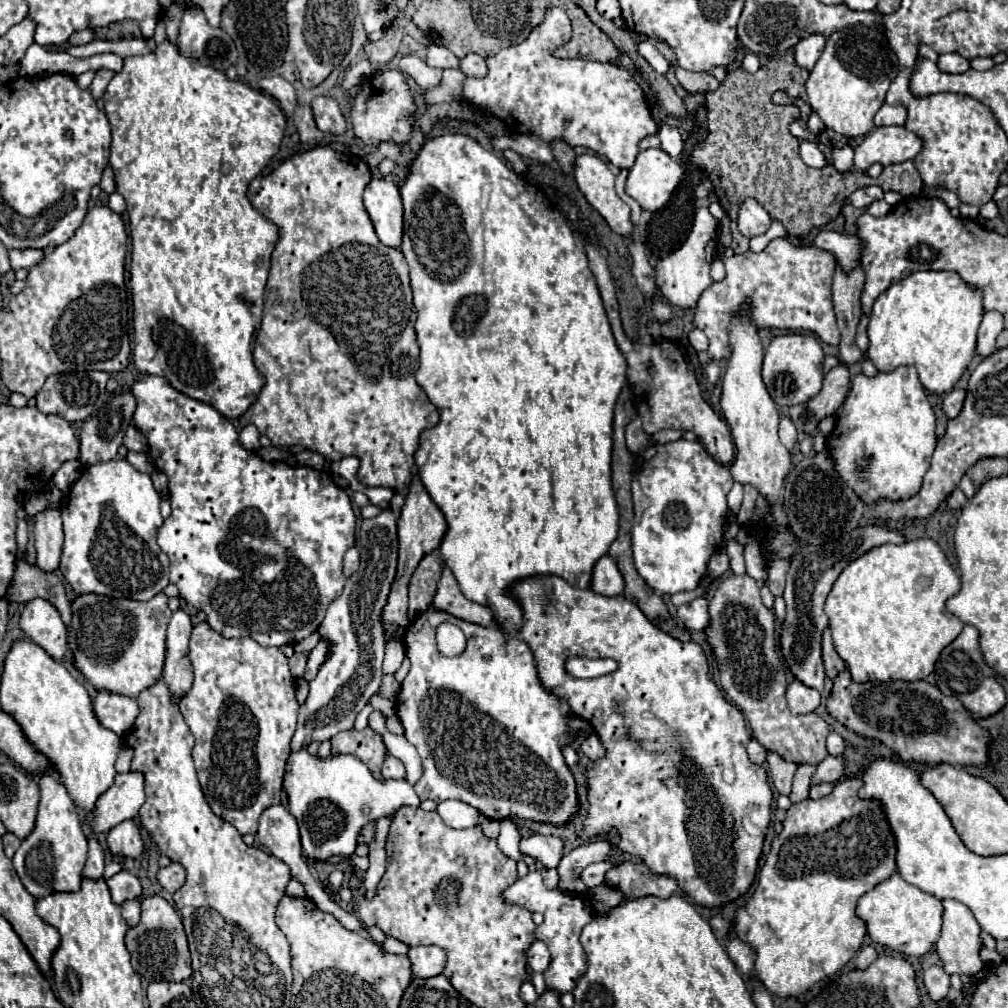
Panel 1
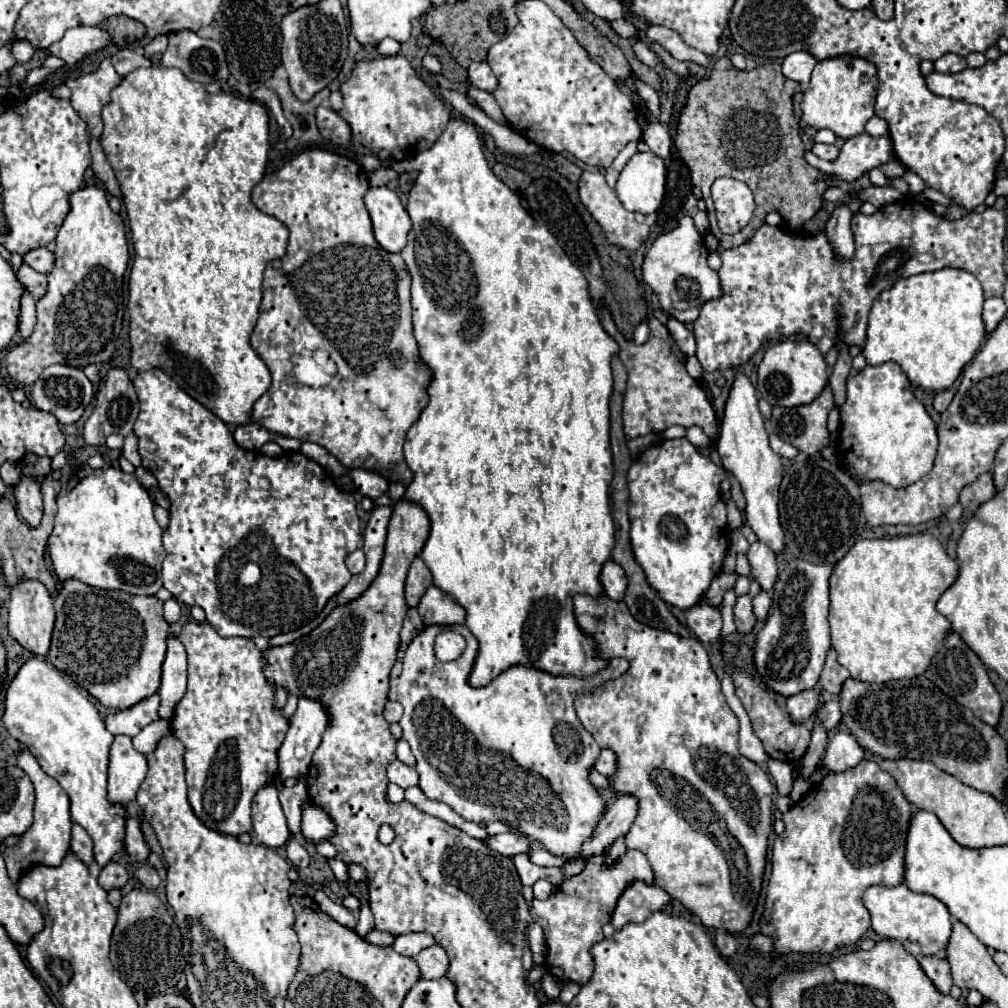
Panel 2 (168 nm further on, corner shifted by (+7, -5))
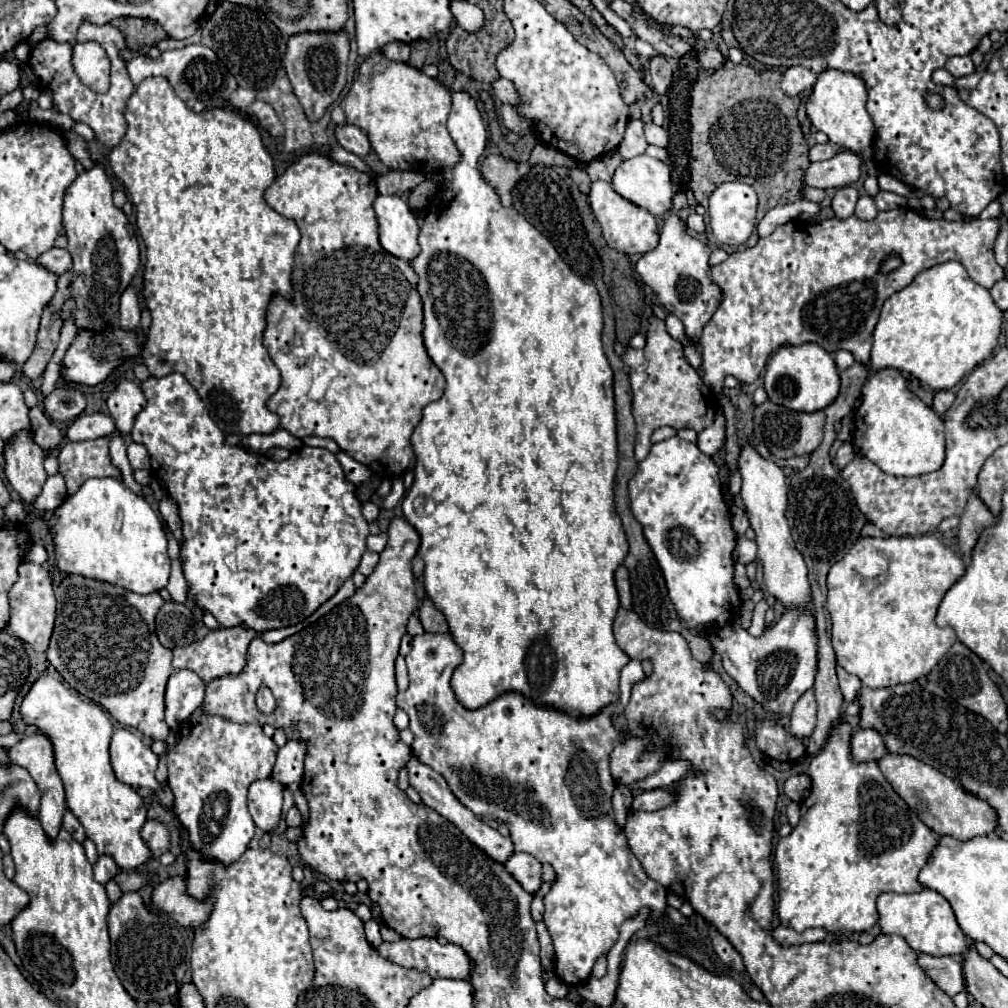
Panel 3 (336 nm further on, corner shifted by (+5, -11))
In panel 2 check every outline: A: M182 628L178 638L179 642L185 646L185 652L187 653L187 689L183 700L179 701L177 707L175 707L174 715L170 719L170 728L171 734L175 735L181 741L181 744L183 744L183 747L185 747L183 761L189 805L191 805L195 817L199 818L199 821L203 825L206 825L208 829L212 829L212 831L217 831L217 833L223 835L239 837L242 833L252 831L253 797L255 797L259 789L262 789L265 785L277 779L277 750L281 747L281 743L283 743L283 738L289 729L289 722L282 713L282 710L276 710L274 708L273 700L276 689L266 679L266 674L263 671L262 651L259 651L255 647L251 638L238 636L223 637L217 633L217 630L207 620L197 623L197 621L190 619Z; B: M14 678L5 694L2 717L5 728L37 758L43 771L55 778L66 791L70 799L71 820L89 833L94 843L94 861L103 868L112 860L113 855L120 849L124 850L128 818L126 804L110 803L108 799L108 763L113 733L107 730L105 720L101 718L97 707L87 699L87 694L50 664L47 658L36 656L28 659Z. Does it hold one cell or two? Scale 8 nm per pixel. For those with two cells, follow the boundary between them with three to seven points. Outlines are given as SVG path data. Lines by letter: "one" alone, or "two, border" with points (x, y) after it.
A: one
B: one

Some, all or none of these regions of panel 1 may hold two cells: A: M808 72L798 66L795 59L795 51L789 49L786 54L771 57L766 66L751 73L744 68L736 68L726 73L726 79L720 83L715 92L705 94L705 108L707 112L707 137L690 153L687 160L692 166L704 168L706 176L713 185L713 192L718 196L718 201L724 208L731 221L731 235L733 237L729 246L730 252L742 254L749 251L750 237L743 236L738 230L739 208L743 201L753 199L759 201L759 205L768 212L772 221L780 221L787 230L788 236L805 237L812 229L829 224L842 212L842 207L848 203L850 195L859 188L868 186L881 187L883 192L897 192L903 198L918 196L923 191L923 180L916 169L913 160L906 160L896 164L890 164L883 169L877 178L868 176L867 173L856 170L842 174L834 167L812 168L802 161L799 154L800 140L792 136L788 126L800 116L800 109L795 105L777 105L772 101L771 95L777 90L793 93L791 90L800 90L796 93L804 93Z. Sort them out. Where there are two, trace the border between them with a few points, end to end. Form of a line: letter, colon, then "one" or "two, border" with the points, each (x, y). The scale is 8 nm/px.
A: one

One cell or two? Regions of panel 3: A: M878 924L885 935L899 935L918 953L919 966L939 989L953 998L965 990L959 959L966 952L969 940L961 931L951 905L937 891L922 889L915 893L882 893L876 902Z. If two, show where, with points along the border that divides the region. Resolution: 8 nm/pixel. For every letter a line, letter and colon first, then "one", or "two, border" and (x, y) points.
A: two, border (918, 954), (925, 952), (933, 956), (951, 955), (957, 957)

